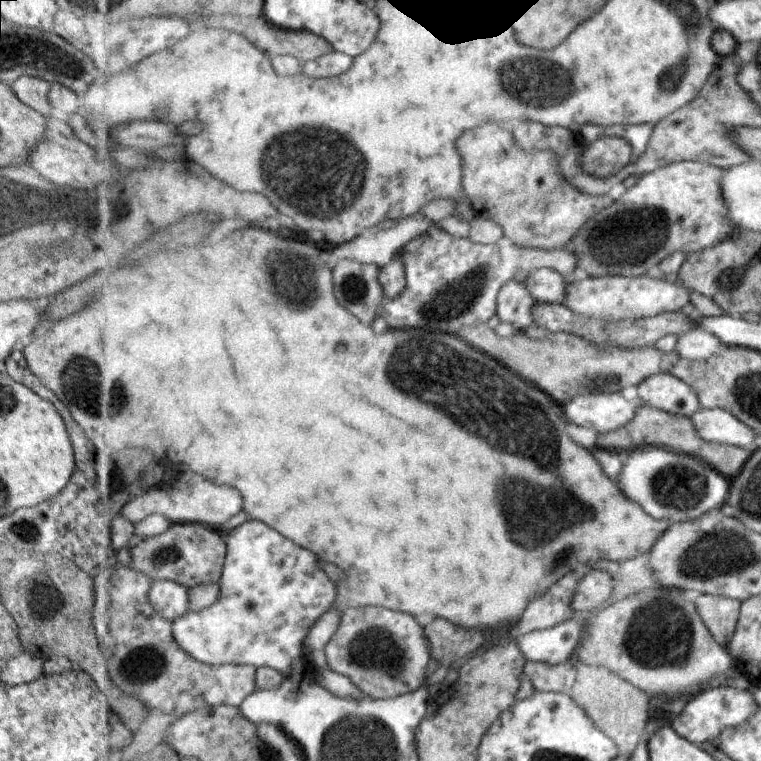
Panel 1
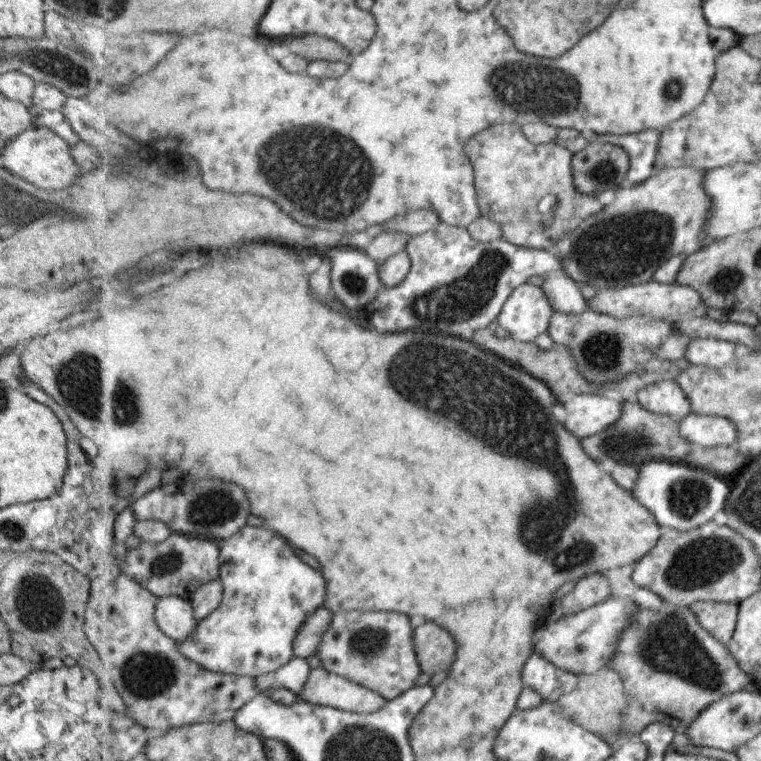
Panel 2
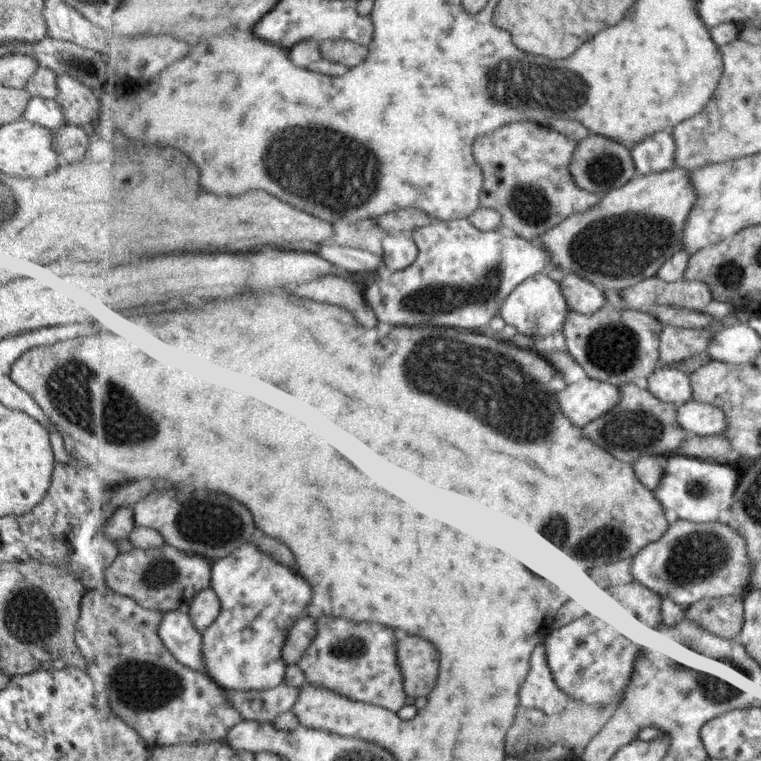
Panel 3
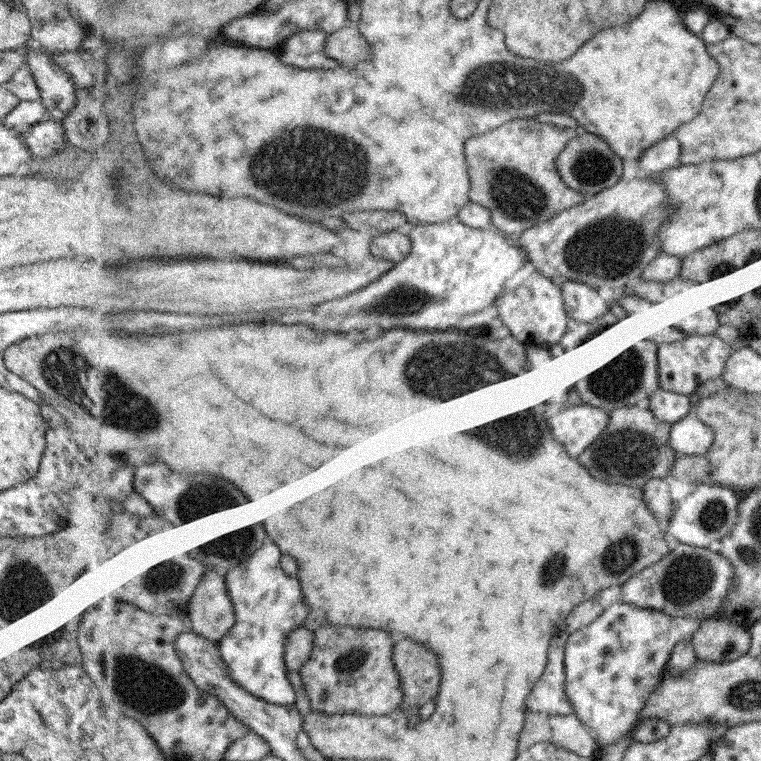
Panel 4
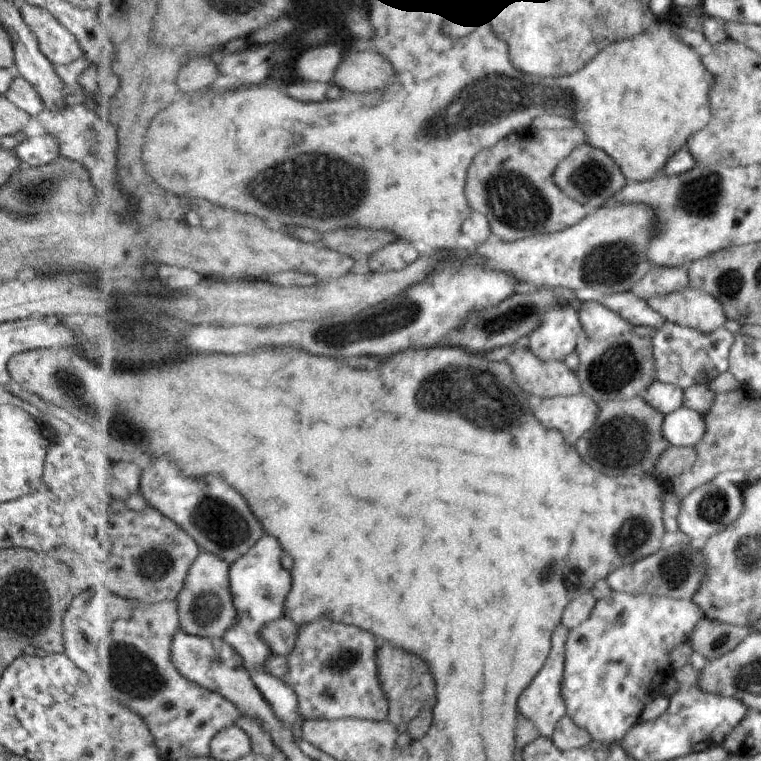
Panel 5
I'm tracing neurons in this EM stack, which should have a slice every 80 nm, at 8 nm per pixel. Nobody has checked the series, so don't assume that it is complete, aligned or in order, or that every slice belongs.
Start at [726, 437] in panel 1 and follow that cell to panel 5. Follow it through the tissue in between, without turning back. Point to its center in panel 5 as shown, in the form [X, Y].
[686, 427]

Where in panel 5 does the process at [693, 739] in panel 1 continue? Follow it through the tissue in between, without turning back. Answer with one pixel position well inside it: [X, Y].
[758, 732]

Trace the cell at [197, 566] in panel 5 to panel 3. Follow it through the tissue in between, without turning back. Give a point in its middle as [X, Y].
[205, 609]

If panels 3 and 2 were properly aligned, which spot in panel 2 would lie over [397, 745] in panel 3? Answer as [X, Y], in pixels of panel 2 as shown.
[402, 736]

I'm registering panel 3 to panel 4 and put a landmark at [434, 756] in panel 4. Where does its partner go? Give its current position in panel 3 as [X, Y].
[426, 760]

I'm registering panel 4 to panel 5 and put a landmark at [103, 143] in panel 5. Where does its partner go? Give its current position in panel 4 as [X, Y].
[97, 131]

